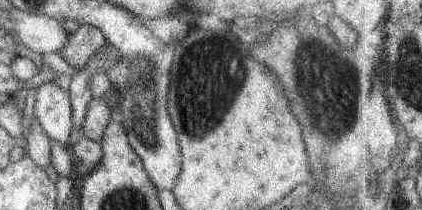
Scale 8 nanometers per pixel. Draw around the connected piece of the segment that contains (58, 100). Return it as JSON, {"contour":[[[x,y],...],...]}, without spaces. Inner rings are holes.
{"contour":[[[52,82],[35,88],[33,116],[43,134],[55,143],[66,144],[71,133],[71,107],[67,92]]]}

